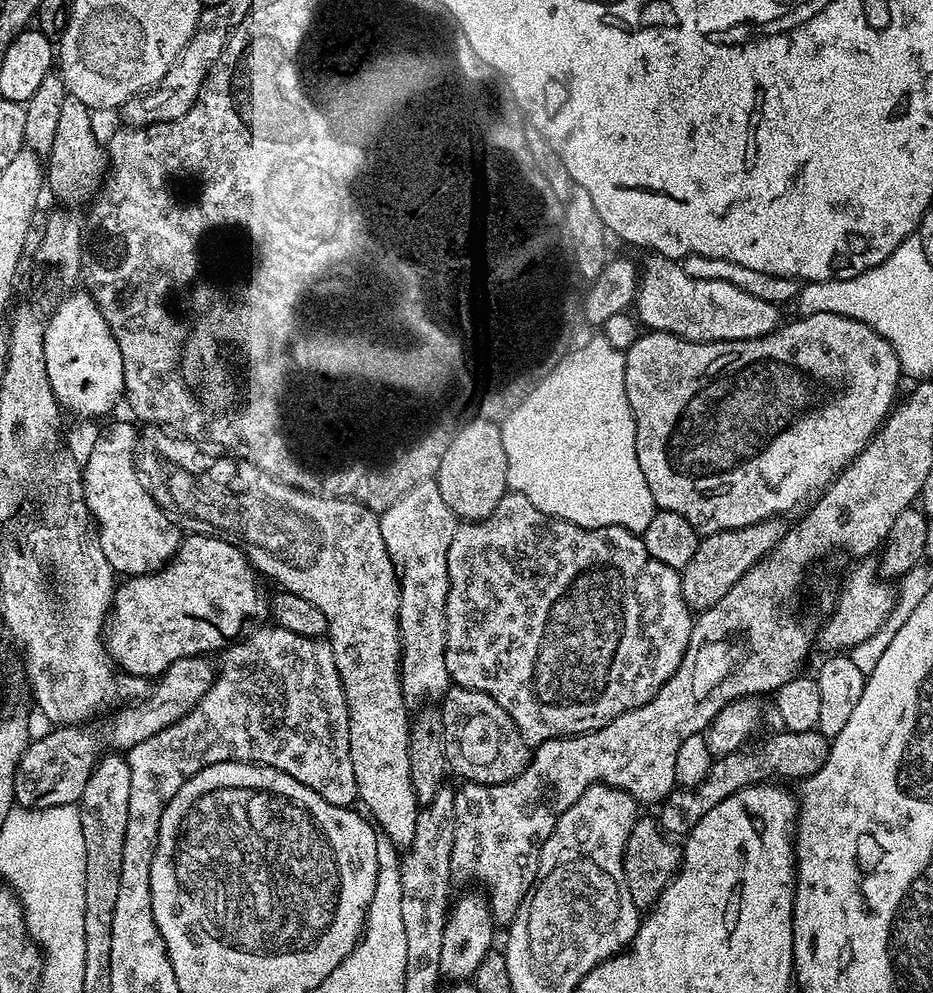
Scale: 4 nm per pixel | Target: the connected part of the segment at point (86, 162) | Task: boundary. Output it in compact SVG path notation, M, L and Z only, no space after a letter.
M65 95L62 110L59 111L58 130L54 130L54 146L46 154L47 191L52 191L64 206L84 203L87 205L101 187L108 170L108 153L105 145L101 141L99 144L92 133L92 116L90 109L82 102L78 102L78 98Z

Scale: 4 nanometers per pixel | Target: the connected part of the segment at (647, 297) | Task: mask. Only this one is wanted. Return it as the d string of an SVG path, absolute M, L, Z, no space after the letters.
M648 254L638 268L636 294L634 299L634 316L645 329L653 332L674 334L683 340L705 344L706 342L730 342L731 340L757 340L780 327L781 309L770 302L762 302L754 298L754 294L746 294L746 290L738 290L738 286L730 286L730 282L714 282L702 278L690 278L686 270L682 270L679 262Z

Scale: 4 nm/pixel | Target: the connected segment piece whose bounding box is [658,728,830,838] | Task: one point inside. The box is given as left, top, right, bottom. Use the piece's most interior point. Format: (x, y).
(795, 755)

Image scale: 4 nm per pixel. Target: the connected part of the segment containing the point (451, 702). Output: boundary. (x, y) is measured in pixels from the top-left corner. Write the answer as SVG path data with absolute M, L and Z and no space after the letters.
M451 685L440 700L443 753L449 771L467 783L498 785L512 781L531 760L532 748L510 714L494 698L472 688Z

